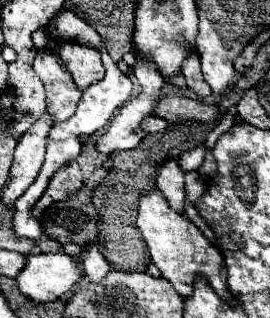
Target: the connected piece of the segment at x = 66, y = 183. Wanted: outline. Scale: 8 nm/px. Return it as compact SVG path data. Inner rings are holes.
M71 162L67 168L59 170L51 182L49 182L49 188L45 190L43 198L35 204L33 208L33 214L35 218L41 222L41 214L53 206L53 202L59 202L61 198L69 198L69 194L75 194L77 188L83 186L83 180L81 180L81 170L77 166L77 162Z

